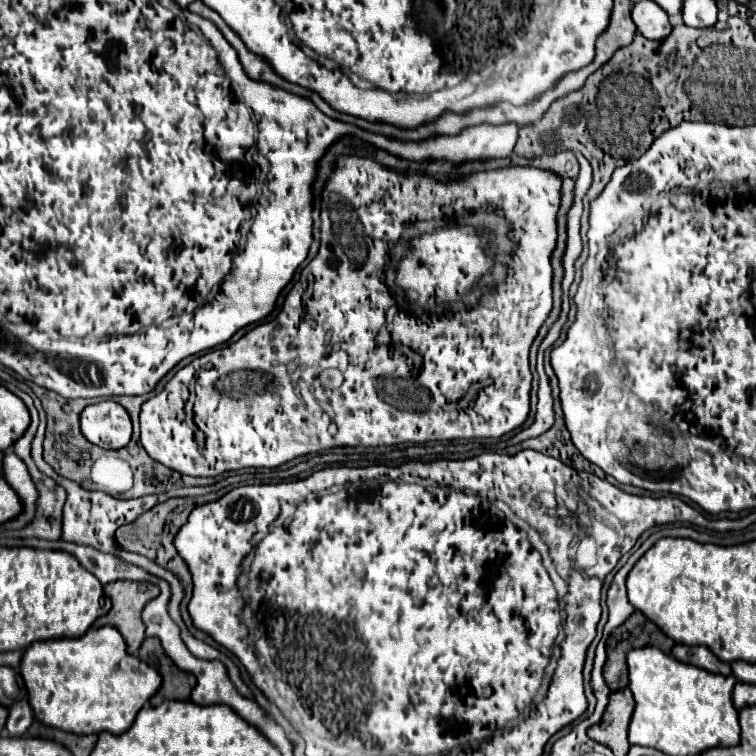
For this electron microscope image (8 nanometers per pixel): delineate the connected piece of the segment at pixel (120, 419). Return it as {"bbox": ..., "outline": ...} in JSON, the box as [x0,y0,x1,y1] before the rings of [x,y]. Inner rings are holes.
{"bbox":[81,400,133,450],"outline":[[[105,400],[83,410],[81,416],[83,436],[105,450],[119,450],[127,446],[131,440],[131,430],[133,426],[129,412],[113,400]]]}

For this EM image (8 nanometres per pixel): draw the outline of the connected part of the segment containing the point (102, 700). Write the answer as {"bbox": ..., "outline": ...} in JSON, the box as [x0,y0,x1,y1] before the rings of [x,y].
{"bbox":[21,628,161,734],"outline":[[[115,628],[89,630],[75,640],[43,640],[23,652],[21,670],[35,720],[73,734],[121,734],[161,686],[155,668],[127,654]]]}

